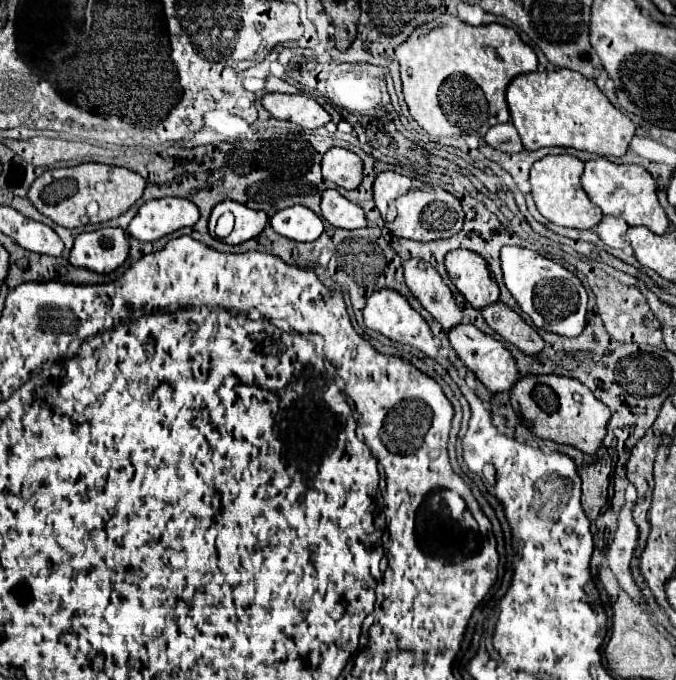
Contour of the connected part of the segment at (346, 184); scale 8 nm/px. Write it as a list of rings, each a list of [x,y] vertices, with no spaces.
[[[333,147],[323,157],[323,177],[343,189],[357,189],[363,181],[363,161],[349,149]]]

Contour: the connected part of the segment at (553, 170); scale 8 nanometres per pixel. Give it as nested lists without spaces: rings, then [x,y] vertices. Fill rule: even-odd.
[[[547,155],[535,163],[531,169],[531,193],[537,205],[537,211],[555,225],[573,227],[573,229],[593,229],[603,219],[603,213],[595,203],[589,201],[587,193],[581,187],[581,173],[585,163],[573,155]]]

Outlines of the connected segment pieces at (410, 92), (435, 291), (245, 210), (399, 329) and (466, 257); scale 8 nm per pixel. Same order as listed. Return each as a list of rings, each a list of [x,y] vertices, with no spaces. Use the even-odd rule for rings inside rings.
[[[441,15],[419,27],[419,31],[411,33],[407,43],[395,49],[395,55],[401,63],[403,95],[409,113],[435,137],[447,135],[447,127],[437,127],[443,125],[443,121],[467,135],[485,135],[493,125],[507,123],[507,85],[521,73],[537,71],[535,51],[523,43],[513,29],[503,25],[471,27],[451,15]],[[481,91],[485,99],[481,99]]]
[[[409,259],[403,263],[403,267],[407,287],[443,327],[445,333],[463,323],[463,311],[457,307],[451,289],[443,283],[431,263],[423,263],[421,259]]]
[[[221,201],[213,207],[213,211],[209,215],[209,231],[215,227],[215,221],[225,211],[231,211],[235,215],[235,229],[229,235],[229,239],[225,239],[229,245],[239,245],[243,241],[257,237],[263,231],[263,227],[267,225],[267,215],[263,211],[253,211],[247,205],[237,203],[237,201]]]
[[[379,289],[379,291],[373,291],[373,295],[367,299],[367,305],[363,309],[363,321],[369,329],[373,331],[379,331],[383,333],[385,337],[393,339],[393,341],[399,341],[399,343],[409,343],[417,349],[421,349],[425,355],[433,357],[433,359],[439,359],[437,355],[437,347],[433,343],[433,335],[431,335],[431,329],[427,325],[427,321],[407,303],[407,299],[397,293],[395,289]]]
[[[455,249],[447,253],[445,269],[457,291],[475,309],[483,309],[499,299],[499,287],[491,277],[487,261],[467,249]]]

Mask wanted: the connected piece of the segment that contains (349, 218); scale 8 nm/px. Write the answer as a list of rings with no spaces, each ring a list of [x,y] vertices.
[[[327,189],[323,193],[321,211],[323,211],[323,217],[335,227],[341,227],[341,229],[367,227],[367,219],[365,219],[363,209],[359,205],[351,203],[349,199],[345,199],[335,189]]]

